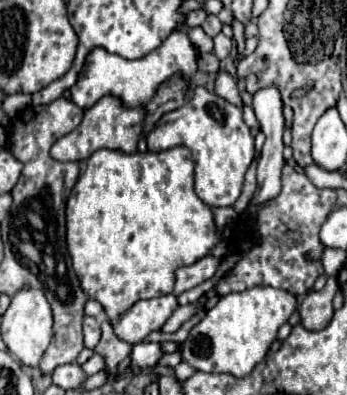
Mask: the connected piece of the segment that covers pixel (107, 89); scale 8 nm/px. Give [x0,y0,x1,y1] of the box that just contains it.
[71,30,197,110]

